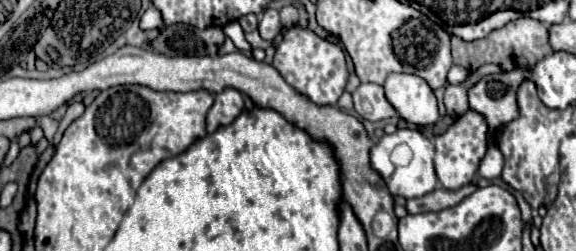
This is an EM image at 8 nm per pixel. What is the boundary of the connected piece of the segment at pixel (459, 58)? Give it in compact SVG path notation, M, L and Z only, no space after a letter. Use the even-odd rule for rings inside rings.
M519 17L515 21L509 21L505 27L495 29L495 33L479 41L463 41L459 37L451 37L451 51L453 51L453 63L469 71L477 71L485 63L497 63L505 71L511 71L515 67L533 67L539 59L551 53L549 27L543 25L541 21L531 21L531 17Z

